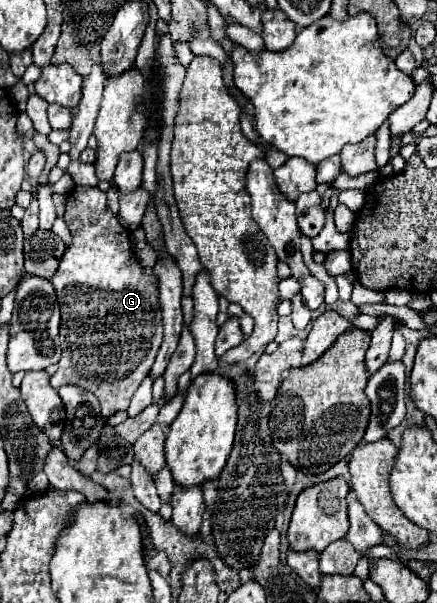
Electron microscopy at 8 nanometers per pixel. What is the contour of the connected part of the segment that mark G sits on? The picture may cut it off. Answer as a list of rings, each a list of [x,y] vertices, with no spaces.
[[[76,186],[68,194],[64,220],[72,232],[72,244],[66,248],[52,286],[58,296],[62,322],[60,322],[60,348],[62,356],[58,372],[50,378],[52,388],[76,384],[90,390],[102,404],[102,416],[108,418],[118,410],[126,410],[138,382],[150,372],[156,352],[162,342],[162,316],[156,296],[156,278],[152,268],[140,266],[132,250],[130,230],[124,228],[116,214],[106,204],[106,194],[96,186]]]

